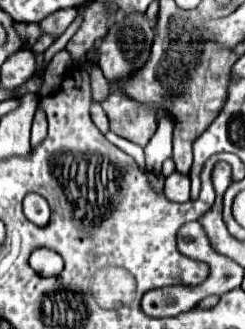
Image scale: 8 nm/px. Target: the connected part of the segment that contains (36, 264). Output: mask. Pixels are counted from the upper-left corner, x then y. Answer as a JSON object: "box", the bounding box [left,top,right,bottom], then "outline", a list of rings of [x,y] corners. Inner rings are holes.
{"box":[29,247,64,277],"outline":[[[44,247],[36,248],[30,254],[29,264],[43,277],[58,276],[64,268],[62,257],[56,252]]]}

